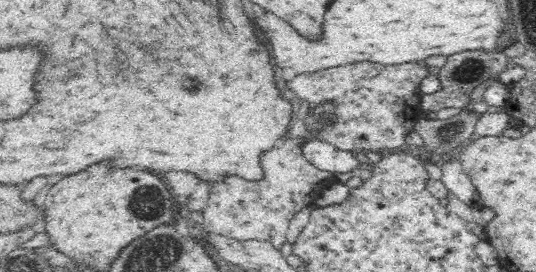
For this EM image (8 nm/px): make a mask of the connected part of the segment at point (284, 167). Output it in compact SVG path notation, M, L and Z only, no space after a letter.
M294 138L288 142L290 146L272 147L270 152L262 152L262 160L259 160L264 174L262 180L250 181L232 175L210 183L208 203L201 210L203 228L208 233L237 241L268 241L279 249L287 241L294 214L305 204L313 205L322 189L337 182L337 174L315 168L302 156L301 140Z

